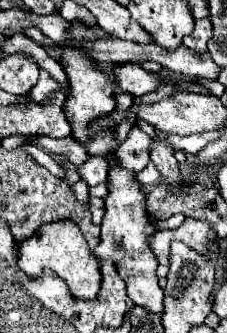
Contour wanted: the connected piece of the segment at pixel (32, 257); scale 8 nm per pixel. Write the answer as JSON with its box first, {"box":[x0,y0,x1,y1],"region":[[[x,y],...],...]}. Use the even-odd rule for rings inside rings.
{"box":[19,221,101,299],"region":[[[57,221],[57,223],[47,223],[41,225],[29,239],[25,239],[19,245],[19,269],[25,271],[27,277],[35,279],[43,273],[43,269],[51,269],[57,273],[69,287],[69,293],[75,299],[93,299],[99,293],[101,285],[101,273],[99,273],[99,263],[97,259],[89,253],[87,241],[83,239],[81,231],[73,221]]]}

